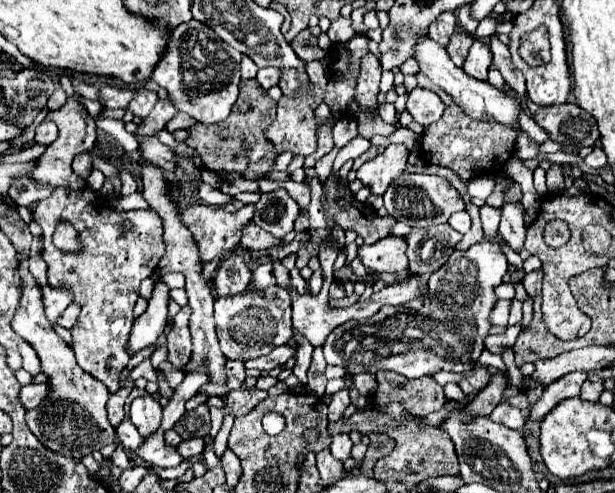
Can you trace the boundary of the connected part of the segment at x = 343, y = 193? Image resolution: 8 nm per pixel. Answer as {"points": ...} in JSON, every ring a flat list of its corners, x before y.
{"points":[[334,176,324,182,322,204,330,230,334,224,338,224,342,230,354,230,364,239,365,244,372,244,388,236,396,224,396,220,390,216,380,216,372,206,358,202,354,192,340,184]]}

